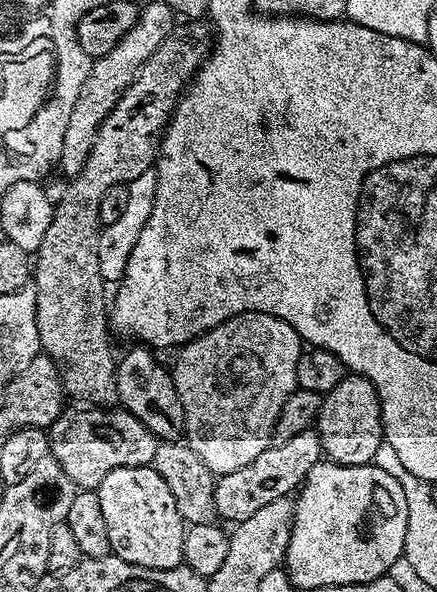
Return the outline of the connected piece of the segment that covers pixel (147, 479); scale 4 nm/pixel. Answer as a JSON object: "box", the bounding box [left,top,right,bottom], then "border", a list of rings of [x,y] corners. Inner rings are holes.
{"box":[97,466,185,568],"border":[[[150,466],[109,470],[97,489],[105,526],[109,526],[111,551],[125,562],[146,568],[177,568],[183,564],[185,525],[165,478]]]}

